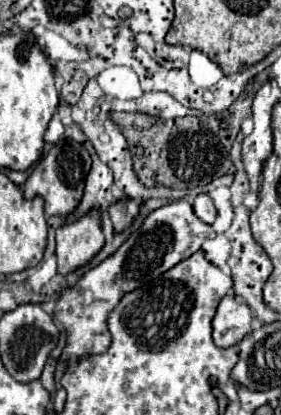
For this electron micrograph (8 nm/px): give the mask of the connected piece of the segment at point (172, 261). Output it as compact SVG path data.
M172 201L160 209L154 209L142 223L142 227L118 247L116 253L106 257L96 267L88 269L74 287L62 289L54 305L56 319L64 325L68 339L58 361L76 363L88 355L102 355L112 343L108 331L108 317L126 293L140 289L142 285L158 279L180 261L194 255L202 243L210 237L210 225L202 223L188 201Z

